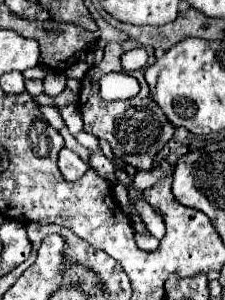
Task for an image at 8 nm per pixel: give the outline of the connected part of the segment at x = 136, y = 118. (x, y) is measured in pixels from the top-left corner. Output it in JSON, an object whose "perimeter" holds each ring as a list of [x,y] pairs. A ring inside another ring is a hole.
{"perimeter":[[[127,39],[123,43],[109,43],[105,47],[103,61],[99,65],[91,67],[81,79],[79,111],[81,111],[83,123],[85,123],[83,131],[91,133],[91,135],[97,135],[99,139],[105,139],[111,145],[111,151],[113,151],[115,159],[121,159],[127,165],[133,165],[137,171],[151,171],[155,155],[173,137],[175,127],[163,115],[161,107],[151,99],[149,87],[147,87],[145,77],[143,77],[143,69],[133,71],[133,77],[141,83],[141,91],[137,93],[137,97],[131,97],[127,101],[113,101],[113,103],[105,103],[105,101],[99,99],[99,79],[103,75],[111,73],[111,71],[123,71],[121,57],[123,57],[123,53],[127,53],[135,47],[141,47],[141,43],[137,43],[135,39]]]}

